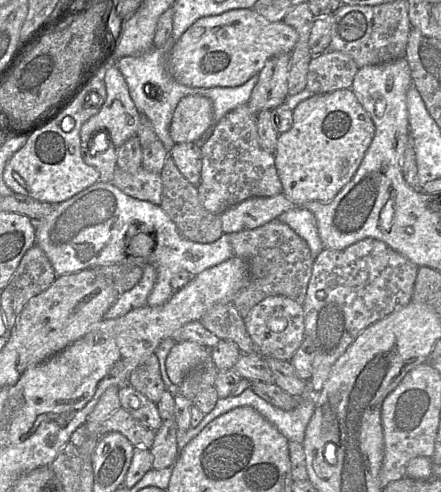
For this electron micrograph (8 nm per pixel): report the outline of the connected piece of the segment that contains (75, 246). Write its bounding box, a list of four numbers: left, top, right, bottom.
[35,180,234,306]

